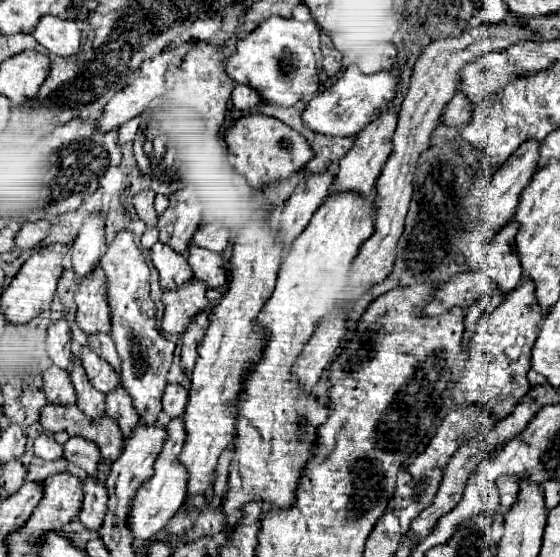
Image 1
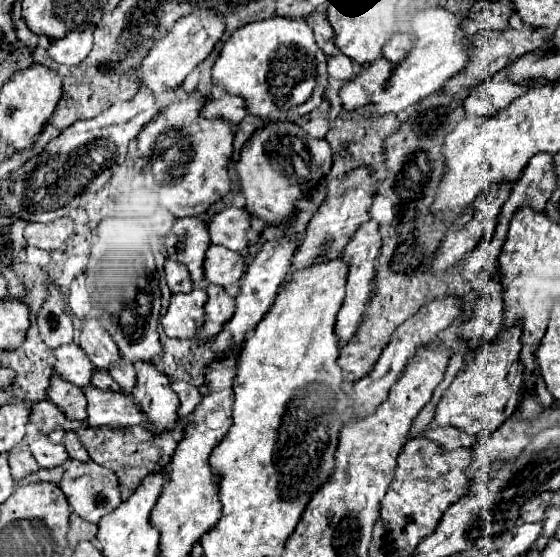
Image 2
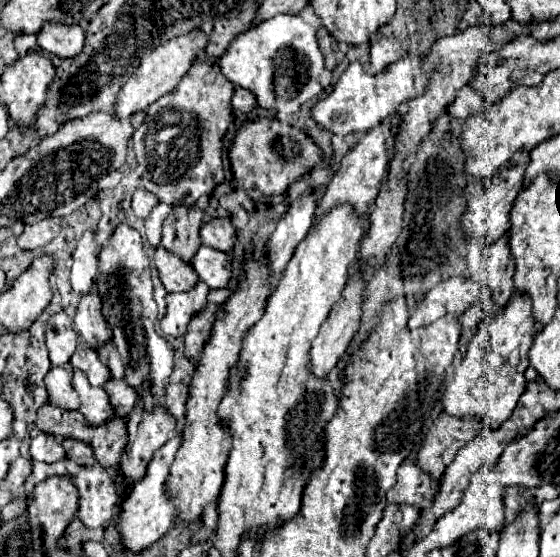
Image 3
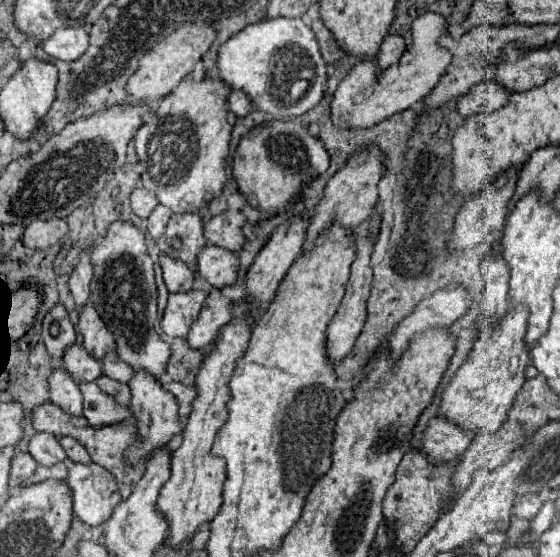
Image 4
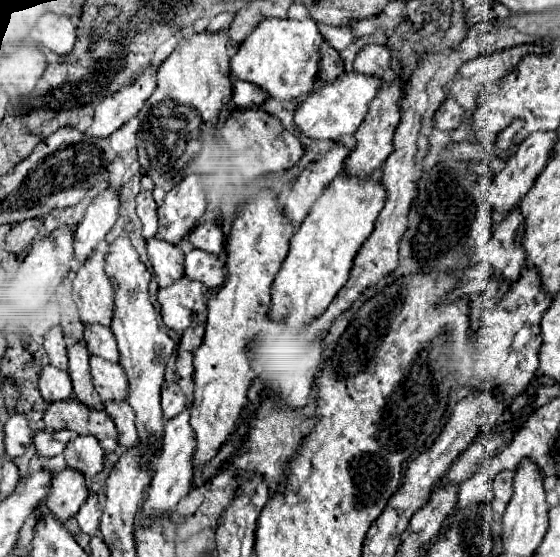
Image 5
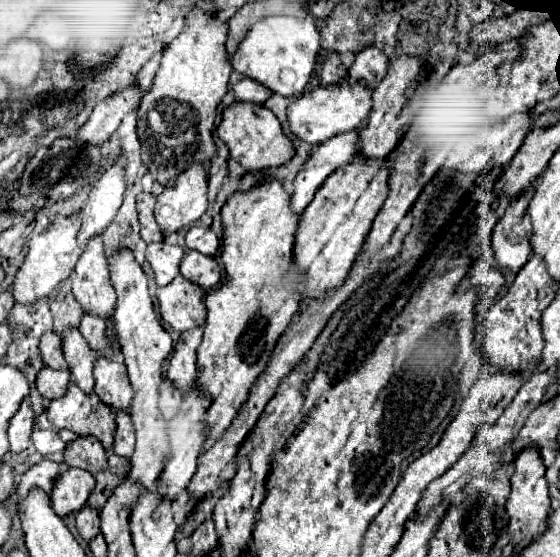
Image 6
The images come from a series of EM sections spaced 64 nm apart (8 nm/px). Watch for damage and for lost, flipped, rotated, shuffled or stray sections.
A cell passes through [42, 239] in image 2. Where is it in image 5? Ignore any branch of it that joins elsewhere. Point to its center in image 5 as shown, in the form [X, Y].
[19, 238]

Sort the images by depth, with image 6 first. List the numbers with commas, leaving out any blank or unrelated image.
6, 5, 1, 3, 4, 2

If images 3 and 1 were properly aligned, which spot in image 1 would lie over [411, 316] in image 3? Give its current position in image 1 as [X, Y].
[411, 316]

